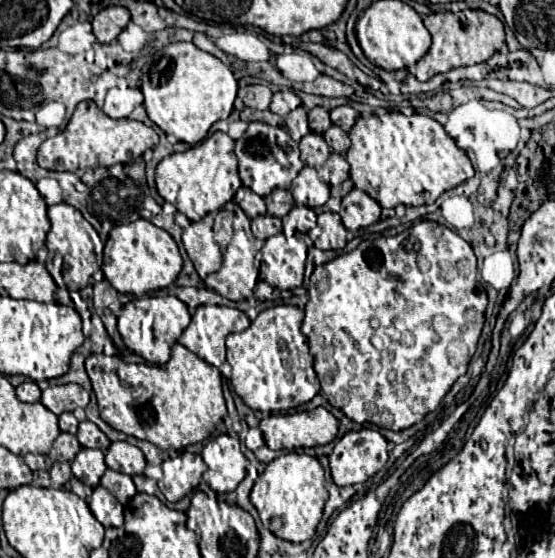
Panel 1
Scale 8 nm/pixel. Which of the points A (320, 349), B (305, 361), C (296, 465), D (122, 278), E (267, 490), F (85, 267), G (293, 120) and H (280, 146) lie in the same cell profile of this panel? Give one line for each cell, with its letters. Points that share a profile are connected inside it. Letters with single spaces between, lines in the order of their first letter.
A
B
C E
D
F
G
H

